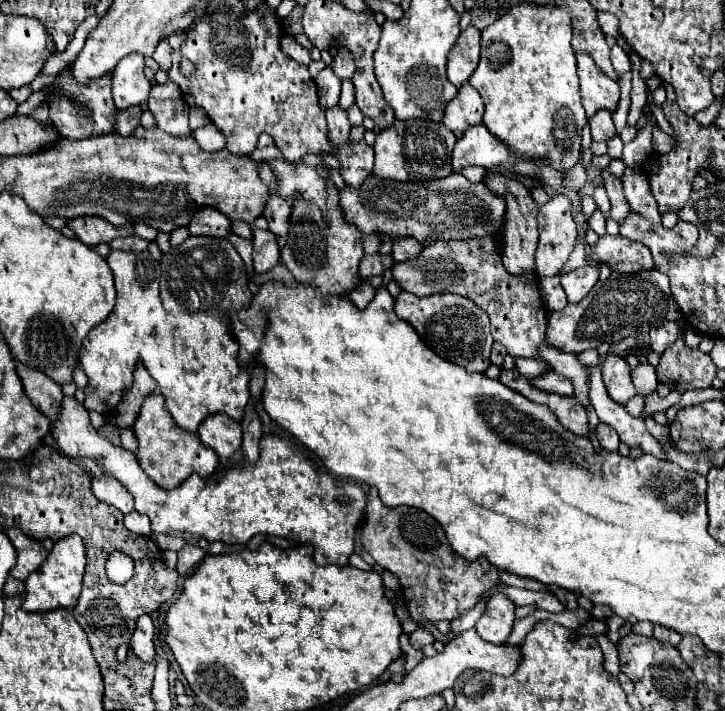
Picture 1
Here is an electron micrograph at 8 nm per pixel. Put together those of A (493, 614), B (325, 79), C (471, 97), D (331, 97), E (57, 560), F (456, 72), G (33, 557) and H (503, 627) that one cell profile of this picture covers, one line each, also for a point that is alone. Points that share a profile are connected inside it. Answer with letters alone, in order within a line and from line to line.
A H
B D
C
E
F
G

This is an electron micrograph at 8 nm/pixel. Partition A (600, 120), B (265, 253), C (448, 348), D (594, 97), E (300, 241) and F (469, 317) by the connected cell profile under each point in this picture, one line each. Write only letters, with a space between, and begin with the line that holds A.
A
B
C F
D
E

